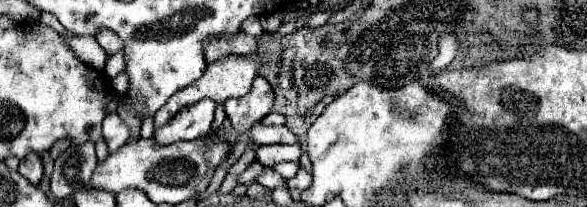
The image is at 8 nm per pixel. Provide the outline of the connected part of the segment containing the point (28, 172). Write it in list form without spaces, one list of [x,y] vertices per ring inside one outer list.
[[[28,154],[26,158],[20,160],[20,168],[18,172],[34,186],[38,186],[42,174],[44,174],[44,166],[42,166],[42,158],[38,154]]]

